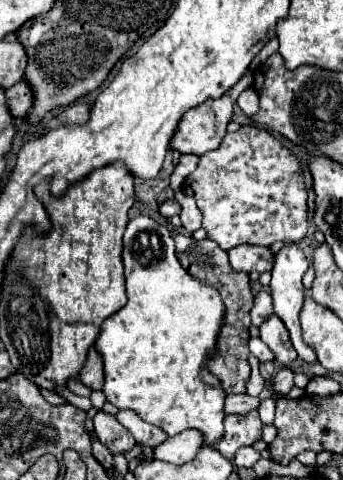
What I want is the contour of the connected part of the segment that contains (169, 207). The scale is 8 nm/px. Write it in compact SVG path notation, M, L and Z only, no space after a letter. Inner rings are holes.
M171 198L171 200L165 200L165 202L159 206L159 212L161 212L165 218L171 218L171 216L175 216L175 214L181 212L181 206L179 206L179 202L177 202L175 198Z

